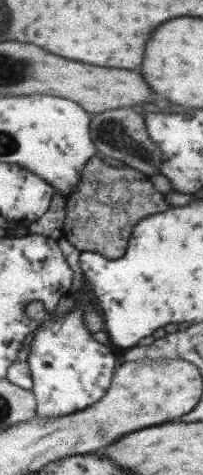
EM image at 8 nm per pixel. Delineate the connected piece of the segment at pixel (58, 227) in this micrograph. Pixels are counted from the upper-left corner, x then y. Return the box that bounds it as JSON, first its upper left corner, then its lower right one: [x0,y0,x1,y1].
[27,189,66,241]

